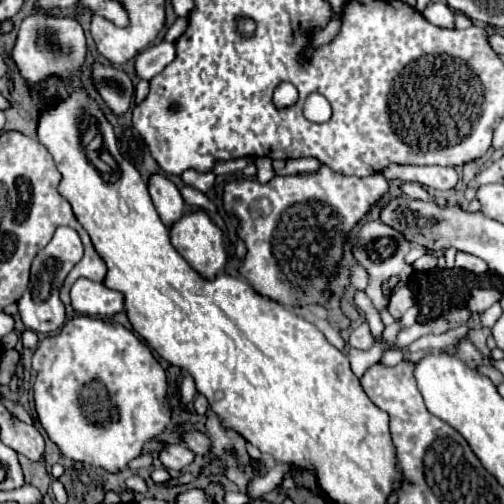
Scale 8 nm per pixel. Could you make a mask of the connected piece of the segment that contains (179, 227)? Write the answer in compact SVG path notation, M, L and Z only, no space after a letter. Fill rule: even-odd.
M189 212L169 228L173 248L205 278L213 278L227 262L223 234L205 212Z

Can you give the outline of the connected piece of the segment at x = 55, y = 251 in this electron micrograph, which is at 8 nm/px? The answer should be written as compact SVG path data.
M67 226L57 228L53 240L35 256L33 266L31 266L29 288L25 290L21 300L17 302L25 328L35 330L35 332L53 332L53 330L59 330L63 326L65 312L63 312L63 306L59 300L59 288L61 288L65 276L69 274L69 270L81 258L83 258L83 246L81 246L77 232L73 228L67 228Z

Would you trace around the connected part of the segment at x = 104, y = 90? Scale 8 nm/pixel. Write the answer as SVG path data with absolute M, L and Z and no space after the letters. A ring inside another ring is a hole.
M97 64L93 68L93 76L95 76L95 86L99 94L103 96L105 104L115 114L127 112L133 102L133 92L135 92L131 78L123 70L117 70L109 64Z

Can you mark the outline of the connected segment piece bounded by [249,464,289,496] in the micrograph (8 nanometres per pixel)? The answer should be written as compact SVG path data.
M275 464L267 474L255 478L249 484L249 496L265 496L267 492L275 490L281 484L285 472L289 472L289 466L287 464Z

